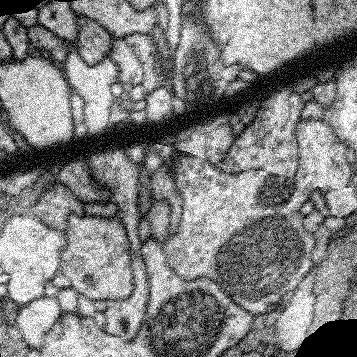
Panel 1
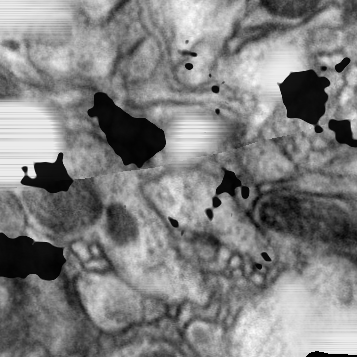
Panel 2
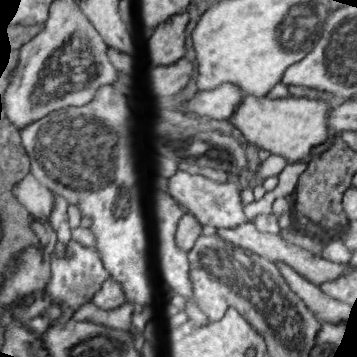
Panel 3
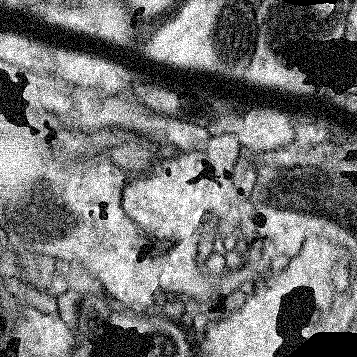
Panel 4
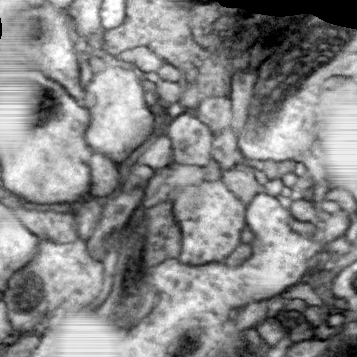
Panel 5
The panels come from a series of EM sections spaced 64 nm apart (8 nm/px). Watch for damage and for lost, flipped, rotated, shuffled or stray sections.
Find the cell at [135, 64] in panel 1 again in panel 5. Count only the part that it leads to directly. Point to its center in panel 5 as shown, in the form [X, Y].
[215, 111]

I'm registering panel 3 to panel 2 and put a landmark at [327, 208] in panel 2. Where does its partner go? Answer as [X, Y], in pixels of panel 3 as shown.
[260, 271]

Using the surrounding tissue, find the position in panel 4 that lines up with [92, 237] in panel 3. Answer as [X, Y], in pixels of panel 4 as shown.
[89, 278]

